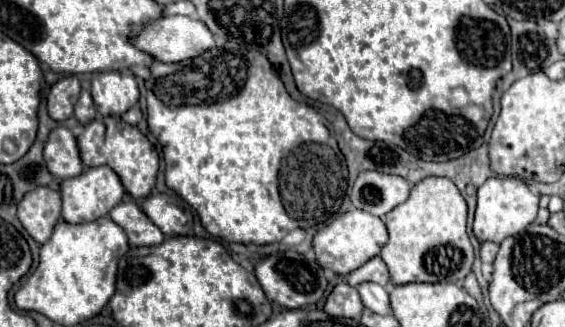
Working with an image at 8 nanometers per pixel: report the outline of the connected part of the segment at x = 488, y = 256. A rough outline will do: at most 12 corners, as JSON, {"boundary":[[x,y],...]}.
{"boundary":[[497,243],[481,245],[481,261],[493,263],[499,245]]}

